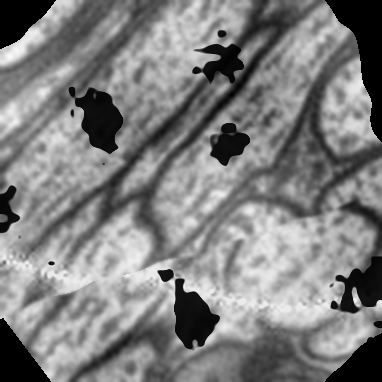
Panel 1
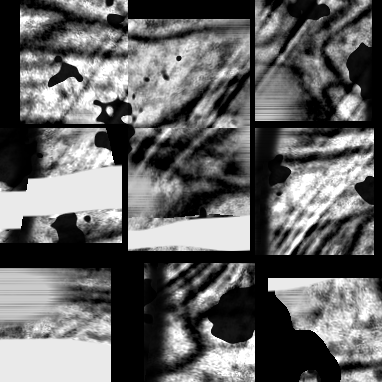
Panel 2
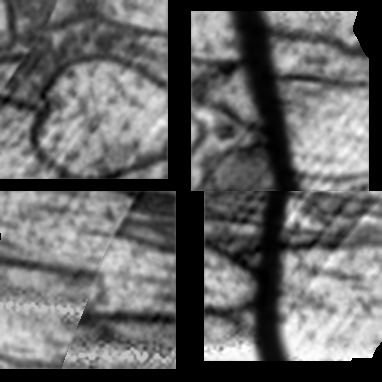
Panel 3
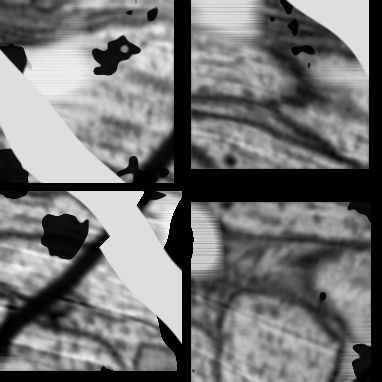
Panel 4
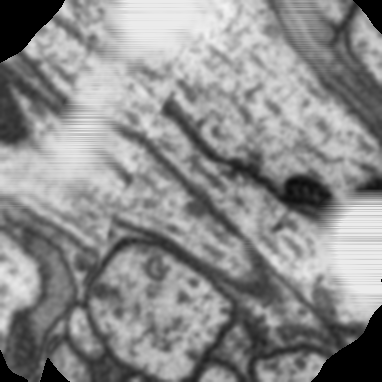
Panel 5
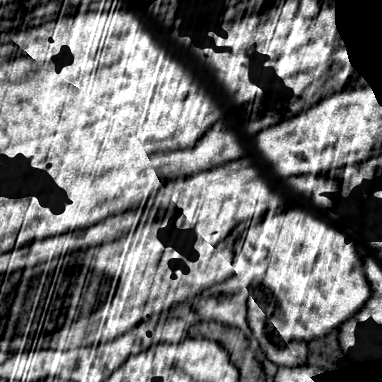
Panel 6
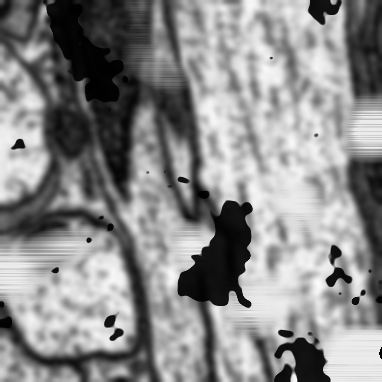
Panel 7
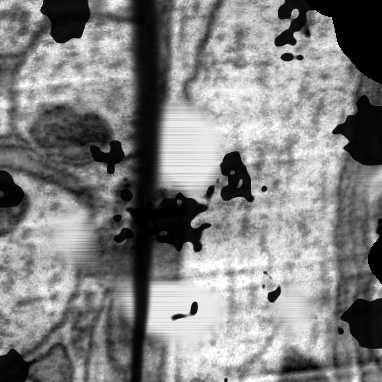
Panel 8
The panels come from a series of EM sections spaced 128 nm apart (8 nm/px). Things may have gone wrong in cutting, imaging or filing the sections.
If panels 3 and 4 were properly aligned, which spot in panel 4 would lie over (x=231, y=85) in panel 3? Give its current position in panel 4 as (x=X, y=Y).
(x=35, y=264)

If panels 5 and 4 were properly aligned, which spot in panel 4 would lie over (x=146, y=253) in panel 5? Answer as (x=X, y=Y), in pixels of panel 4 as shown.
(x=309, y=335)

